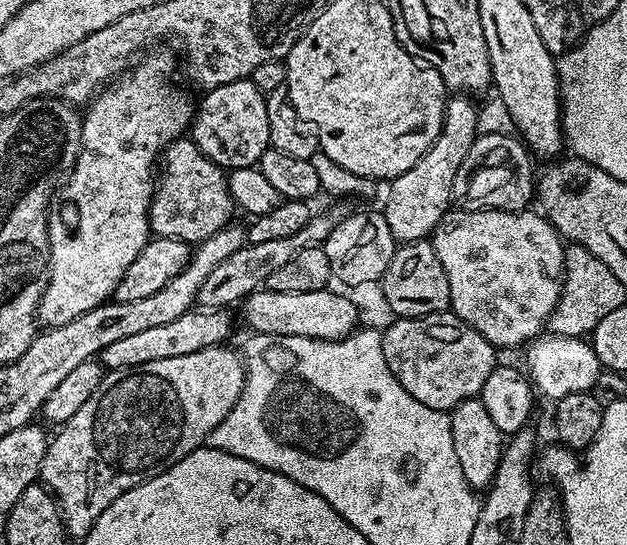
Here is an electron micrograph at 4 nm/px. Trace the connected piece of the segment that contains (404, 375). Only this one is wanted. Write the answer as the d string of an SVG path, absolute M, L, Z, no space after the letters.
M452 311L433 313L427 317L404 317L391 320L391 325L382 333L384 359L388 363L388 371L412 395L412 399L420 399L424 407L449 411L468 399L478 397L484 387L484 379L492 375L496 364L495 346L484 339L468 323L464 323Z

